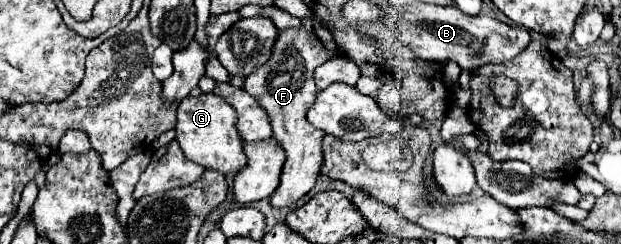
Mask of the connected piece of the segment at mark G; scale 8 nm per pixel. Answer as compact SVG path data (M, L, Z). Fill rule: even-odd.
M199 95L199 97L185 97L177 109L177 141L187 159L203 165L205 169L221 171L223 175L235 175L247 163L243 153L243 139L235 129L237 111L229 107L217 95Z

